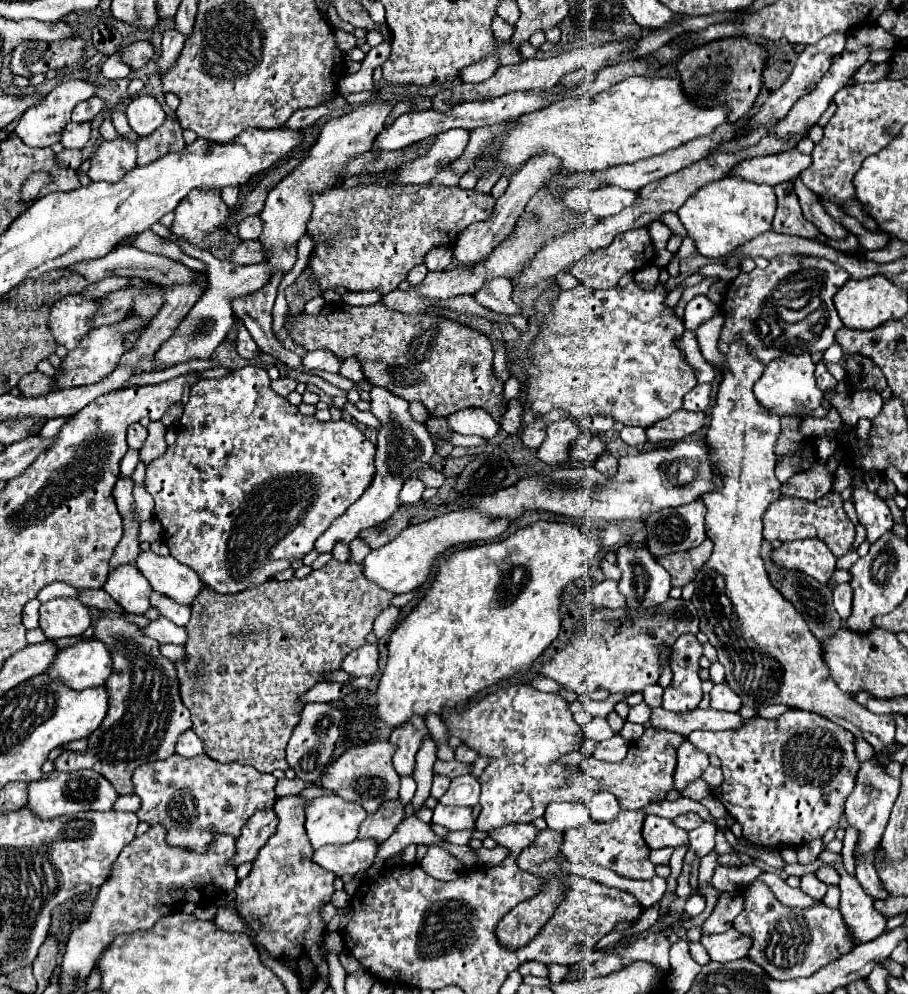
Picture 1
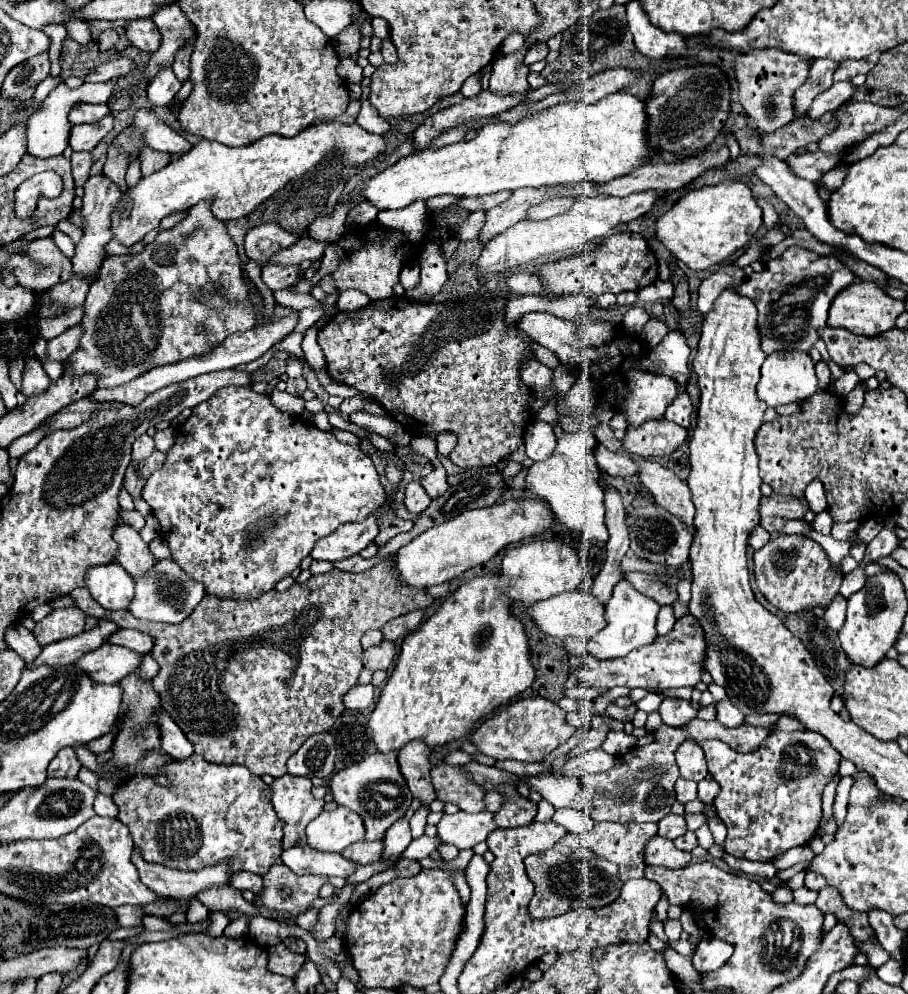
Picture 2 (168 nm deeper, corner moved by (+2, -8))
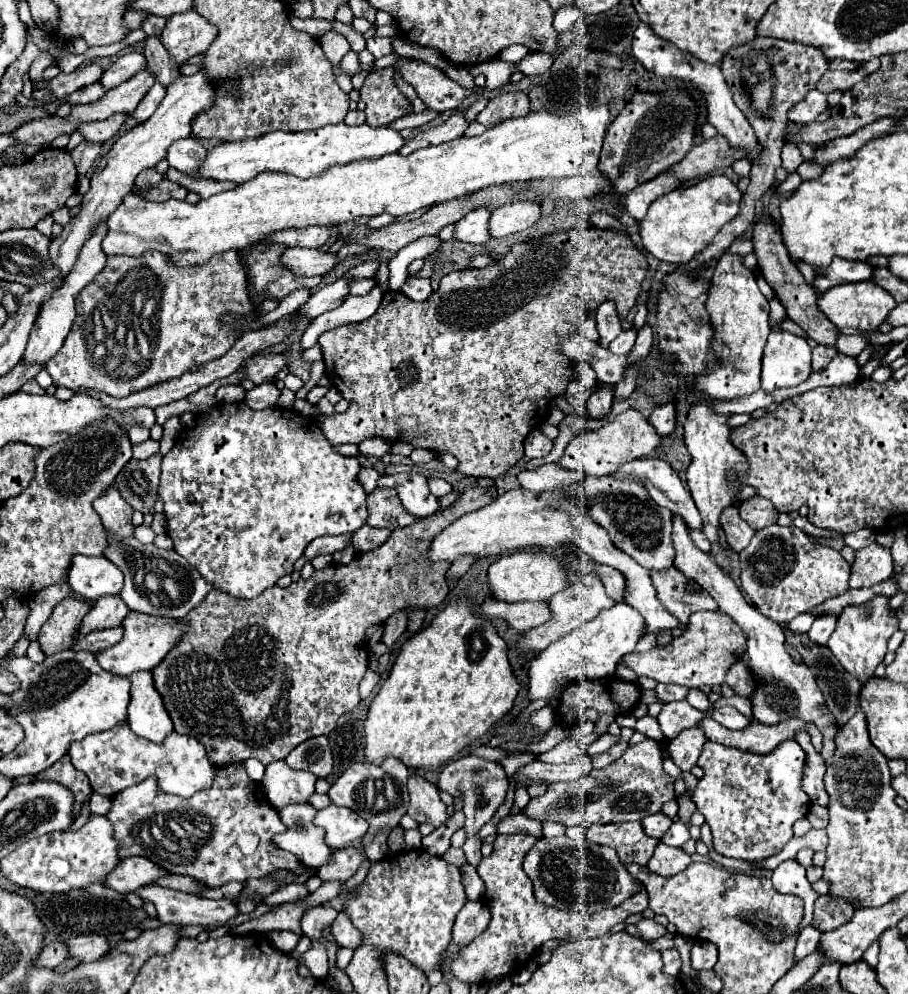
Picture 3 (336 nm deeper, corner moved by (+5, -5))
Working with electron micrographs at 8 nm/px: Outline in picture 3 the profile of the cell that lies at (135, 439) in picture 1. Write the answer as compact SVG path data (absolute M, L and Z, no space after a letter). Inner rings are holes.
M149 439L149 441L145 441L145 443L133 447L133 457L141 461L141 459L147 459L147 457L155 455L157 451L159 451L159 443L153 441L153 439Z

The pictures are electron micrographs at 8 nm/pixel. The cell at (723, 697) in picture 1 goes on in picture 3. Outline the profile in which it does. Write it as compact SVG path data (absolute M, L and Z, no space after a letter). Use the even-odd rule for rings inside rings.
M721 707L713 711L713 719L727 729L745 729L751 723L751 719L739 713L735 707Z

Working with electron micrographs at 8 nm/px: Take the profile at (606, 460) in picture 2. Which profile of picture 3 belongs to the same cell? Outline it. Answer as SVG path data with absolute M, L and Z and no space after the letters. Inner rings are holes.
M635 459L625 463L619 471L643 481L651 499L657 505L679 513L689 529L701 529L701 515L695 501L669 463L661 459Z

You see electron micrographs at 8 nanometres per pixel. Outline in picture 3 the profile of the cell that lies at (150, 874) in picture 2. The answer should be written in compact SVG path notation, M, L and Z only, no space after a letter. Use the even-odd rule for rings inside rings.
M127 857L127 859L121 859L113 867L113 873L105 877L103 885L109 889L115 889L117 893L129 893L139 887L151 885L159 877L165 877L165 875L167 873L161 867L153 865L145 857Z

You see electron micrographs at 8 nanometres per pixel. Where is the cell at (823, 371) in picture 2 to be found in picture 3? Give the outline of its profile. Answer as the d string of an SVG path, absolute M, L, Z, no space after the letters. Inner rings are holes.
M817 345L817 347L813 349L813 369L815 369L815 371L821 371L835 355L837 355L837 347Z

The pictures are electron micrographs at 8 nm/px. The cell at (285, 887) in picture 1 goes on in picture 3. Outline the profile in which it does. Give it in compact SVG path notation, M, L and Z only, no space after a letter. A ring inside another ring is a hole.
M273 761L269 763L261 785L273 807L285 807L289 803L307 803L315 793L315 781L317 777L309 771L289 769L285 761Z

